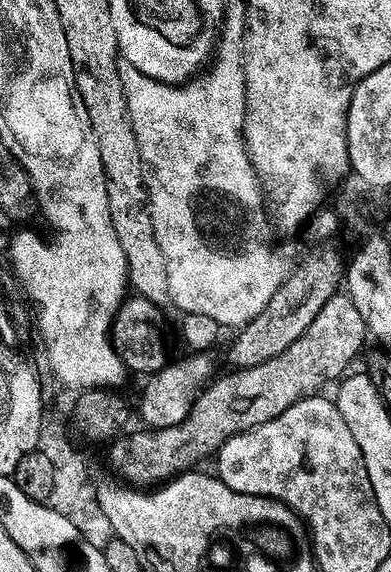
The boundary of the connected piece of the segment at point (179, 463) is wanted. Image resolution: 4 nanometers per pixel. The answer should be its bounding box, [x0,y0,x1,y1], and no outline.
[108,294,367,489]

